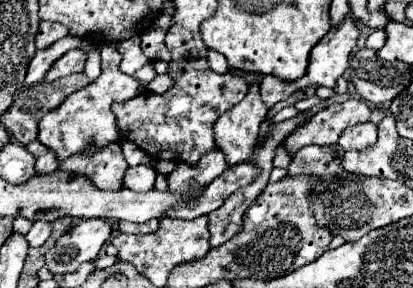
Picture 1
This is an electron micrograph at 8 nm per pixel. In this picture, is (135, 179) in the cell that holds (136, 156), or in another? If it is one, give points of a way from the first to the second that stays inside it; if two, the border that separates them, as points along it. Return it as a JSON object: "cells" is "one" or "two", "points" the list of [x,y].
{"cells":"two","points":[[130,167],[148,165],[155,169]]}

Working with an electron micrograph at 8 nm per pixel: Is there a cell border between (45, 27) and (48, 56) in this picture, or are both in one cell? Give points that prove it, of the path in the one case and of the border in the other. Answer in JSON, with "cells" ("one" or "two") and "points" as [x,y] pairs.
{"cells":"two","points":[[37,50],[43,50],[44,48],[48,48],[48,46],[53,46],[54,42],[59,42],[62,38],[65,38],[69,33]]}

